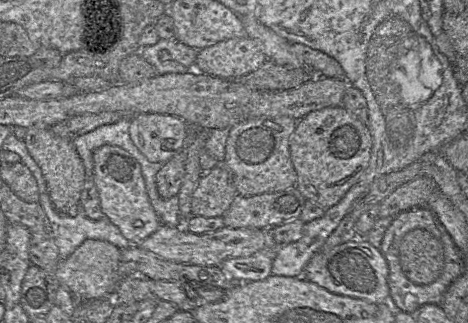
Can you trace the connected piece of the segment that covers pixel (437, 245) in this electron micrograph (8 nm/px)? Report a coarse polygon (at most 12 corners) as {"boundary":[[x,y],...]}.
{"boundary":[[423,229],[399,246],[403,273],[428,285],[441,275],[444,248]]}

